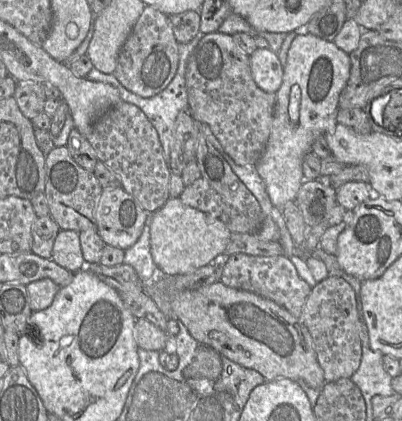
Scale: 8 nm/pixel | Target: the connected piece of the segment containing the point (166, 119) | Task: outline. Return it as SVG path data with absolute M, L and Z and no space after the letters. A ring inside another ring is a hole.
M198 32L197 35L190 42L179 43L178 45L179 62L176 73L173 79L171 80L171 82L168 84L168 86L160 93L156 94L155 96L144 98L139 95L136 95L130 92L129 90L127 90L116 79L116 77L113 74L102 73L101 71L97 70L95 67L93 67L86 76L88 80L96 82L104 82L112 85L118 90L122 101L136 105L144 112L144 114L146 115L146 117L148 118L148 120L151 122L151 124L154 126L154 128L158 133L159 140L163 149L164 159L168 164L168 166L170 162L170 154L172 148L173 126L176 117L181 111L189 111L189 104L187 100L187 88L185 81L185 72L186 72L188 58L192 53L192 51L194 50L194 48L197 46L200 39L202 38L202 35L204 34Z

